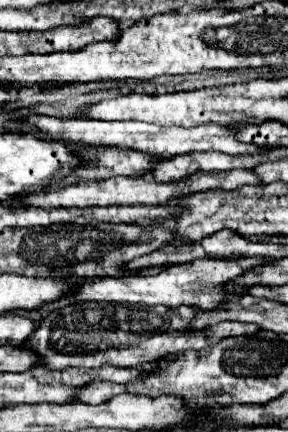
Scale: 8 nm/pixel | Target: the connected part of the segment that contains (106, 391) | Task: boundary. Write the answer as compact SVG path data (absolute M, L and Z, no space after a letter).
M97 381L97 383L91 383L85 389L81 389L79 399L85 403L103 403L119 393L127 393L127 385L111 385L107 381Z

